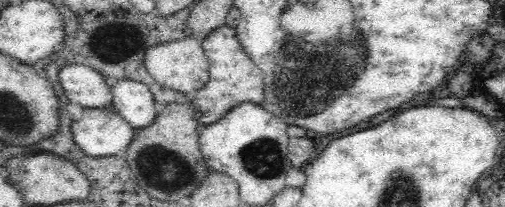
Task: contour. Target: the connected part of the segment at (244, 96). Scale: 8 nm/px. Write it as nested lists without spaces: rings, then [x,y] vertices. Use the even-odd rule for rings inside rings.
[[[227,25],[218,27],[203,37],[201,44],[210,67],[210,78],[205,87],[192,95],[190,106],[199,125],[215,123],[240,103],[264,104],[264,74],[244,52],[236,36],[236,28]]]

